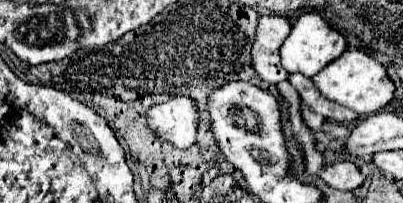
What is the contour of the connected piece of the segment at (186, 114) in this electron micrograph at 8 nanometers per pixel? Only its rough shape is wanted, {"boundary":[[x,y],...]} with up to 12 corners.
{"boundary":[[173,97],[147,113],[161,141],[189,149],[197,137],[197,103]]}

